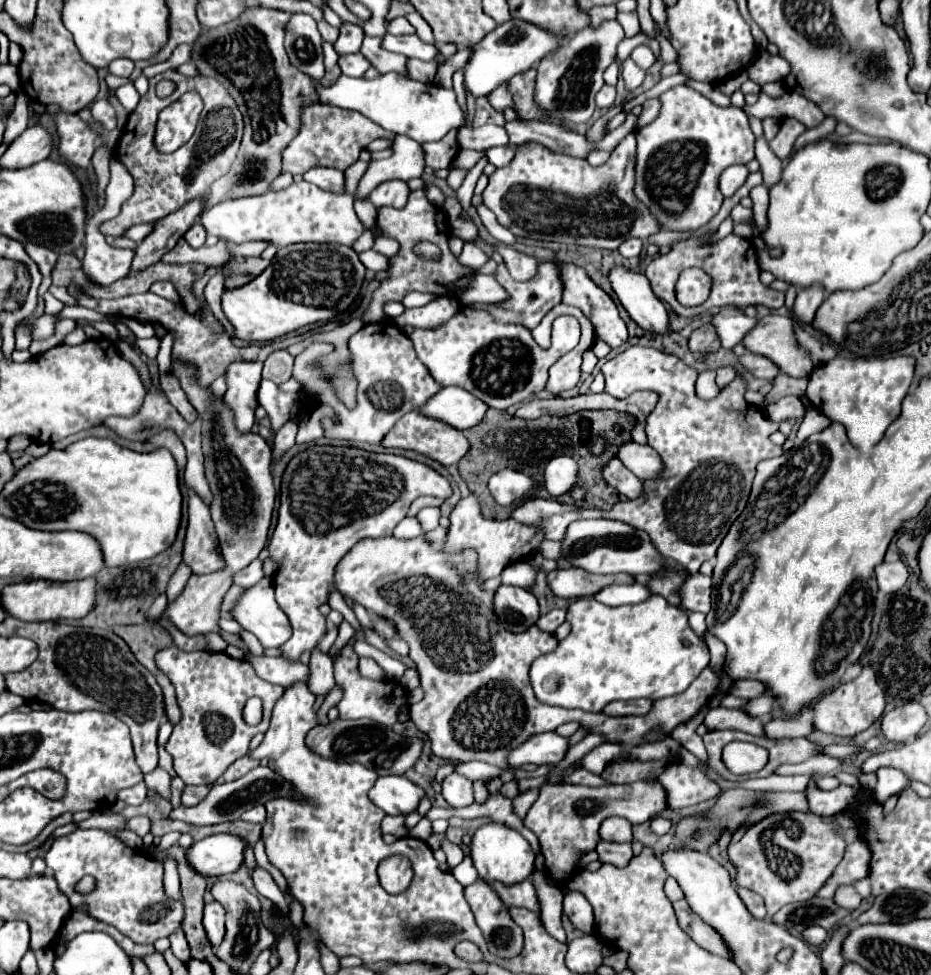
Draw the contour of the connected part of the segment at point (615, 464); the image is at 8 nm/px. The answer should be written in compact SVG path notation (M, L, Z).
M619 459L609 461L609 465L603 469L603 477L609 485L613 485L621 495L629 499L643 495L643 481L635 479L635 475Z

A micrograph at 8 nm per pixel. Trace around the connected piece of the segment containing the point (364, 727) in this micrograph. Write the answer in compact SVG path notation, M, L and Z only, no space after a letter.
M357 719L357 721L331 721L323 727L317 727L309 733L307 739L309 747L317 751L319 755L337 759L337 761L357 761L363 763L369 769L375 769L377 775L403 775L409 767L415 765L415 761L421 755L423 739L419 737L403 737L393 733L393 729L375 723L373 719Z

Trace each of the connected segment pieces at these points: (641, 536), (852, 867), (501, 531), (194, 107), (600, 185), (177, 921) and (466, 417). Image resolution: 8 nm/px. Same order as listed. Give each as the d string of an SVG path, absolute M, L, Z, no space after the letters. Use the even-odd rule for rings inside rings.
M579 519L569 525L563 543L563 555L573 567L581 567L585 571L593 571L597 575L609 575L609 573L629 573L629 575L639 575L639 573L649 573L655 575L661 567L665 567L665 557L657 551L653 545L649 533L635 529L627 523L621 521L611 521L611 519Z
M855 839L853 843L847 845L843 861L837 865L833 875L827 879L823 889L819 891L821 897L833 897L837 887L841 885L853 885L855 881L867 879L871 871L871 851L865 839Z
M469 495L465 499L461 499L457 503L457 507L451 513L451 527L447 533L447 541L445 541L445 551L459 551L465 547L473 547L479 553L479 567L481 567L481 579L489 579L489 577L499 577L501 571L509 565L509 563L517 563L523 561L525 557L533 557L541 545L541 541L545 539L541 527L535 525L523 525L517 523L513 519L507 521L491 521L485 519L481 515L481 507L479 507L479 499L477 495Z
M185 93L179 101L171 103L159 113L155 145L161 153L173 153L185 145L199 121L203 103L197 93Z
M627 135L617 149L611 153L609 161L601 167L591 167L587 161L555 153L541 143L523 143L513 161L507 167L497 169L489 177L489 185L483 191L483 203L495 213L497 221L507 227L515 237L531 237L539 241L559 241L589 245L601 249L617 249L629 237L647 237L659 233L661 225L649 213L637 213L637 197L633 199L635 187L635 159L637 159L635 135Z
M79 829L71 835L57 837L49 853L45 855L45 863L47 863L47 869L55 875L59 891L69 897L69 903L73 909L79 909L81 905L85 905L87 907L85 913L89 917L117 927L123 935L127 935L135 943L155 943L159 937L169 937L175 929L179 929L183 921L183 903L173 901L163 893L163 863L153 859L141 849L133 849L125 845L123 841L119 841L117 837L109 835L103 829ZM83 875L93 875L97 879L97 889L89 895L77 895L73 889Z
M443 387L425 407L419 411L425 415L433 415L433 419L441 419L449 425L463 429L475 427L483 421L489 405L475 395L471 395L463 387Z

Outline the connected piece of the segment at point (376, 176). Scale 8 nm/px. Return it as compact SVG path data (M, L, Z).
M397 135L393 139L391 151L393 151L393 155L389 159L369 163L369 169L365 171L365 175L357 187L359 197L365 197L367 193L373 191L373 187L377 187L383 181L389 181L389 179L409 181L413 177L423 175L425 153L417 141L413 141L405 135Z

